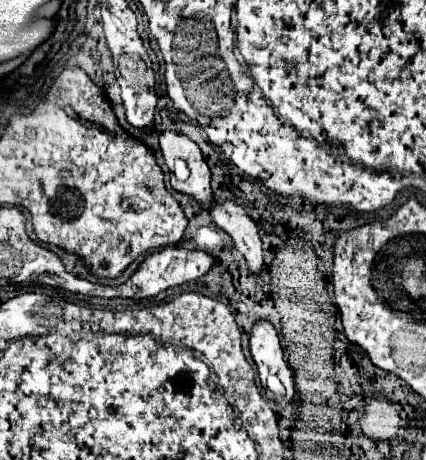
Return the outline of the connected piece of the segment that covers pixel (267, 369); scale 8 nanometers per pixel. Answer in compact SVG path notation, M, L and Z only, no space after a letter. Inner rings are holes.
M267 319L253 323L249 333L249 351L259 371L265 395L279 405L289 405L295 395L293 371L283 359L283 347L275 327Z

